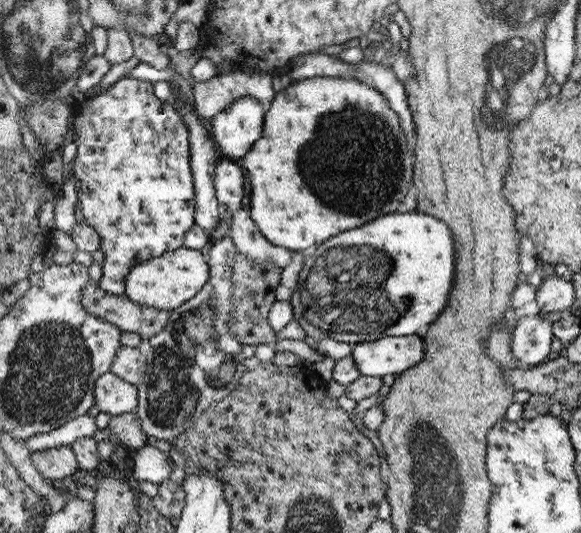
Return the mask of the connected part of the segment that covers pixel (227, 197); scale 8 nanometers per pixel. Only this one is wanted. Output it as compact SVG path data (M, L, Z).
M224 157L217 165L215 174L217 198L229 205L236 213L241 209L241 200L245 198L245 174L237 166L236 160Z

